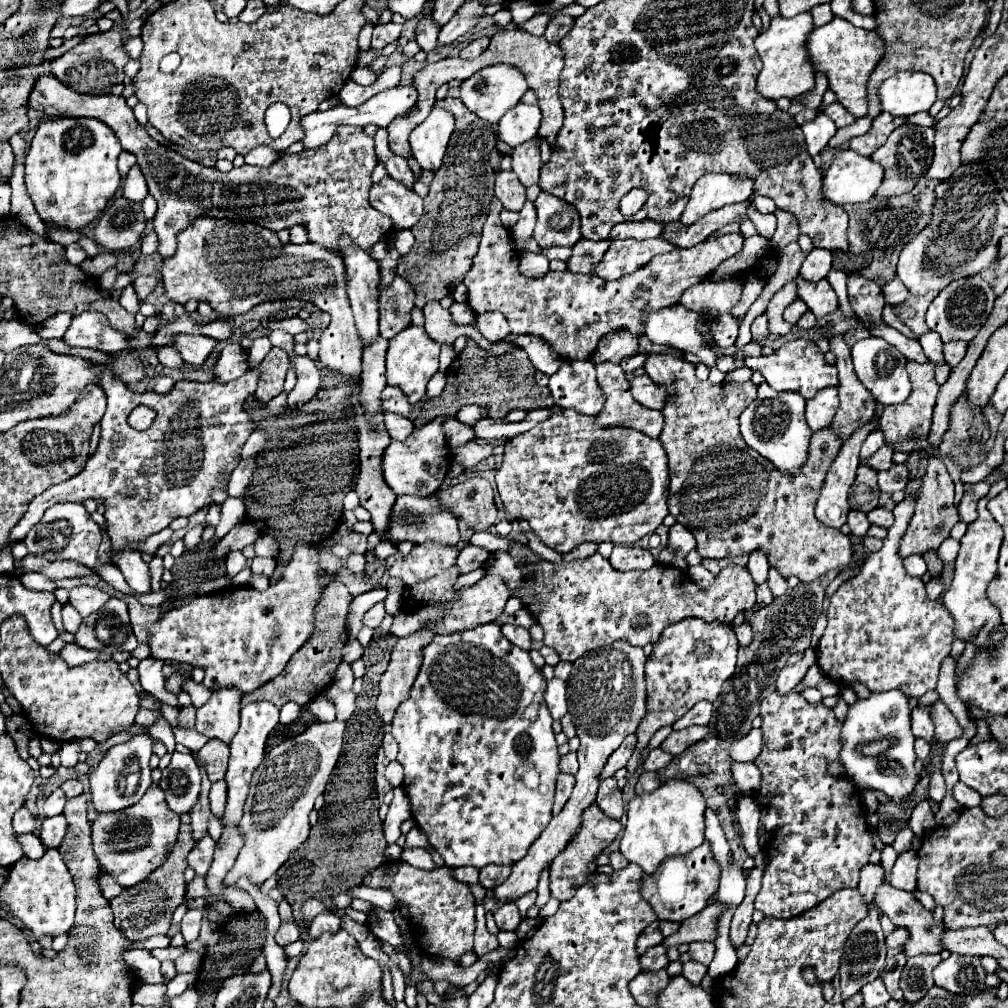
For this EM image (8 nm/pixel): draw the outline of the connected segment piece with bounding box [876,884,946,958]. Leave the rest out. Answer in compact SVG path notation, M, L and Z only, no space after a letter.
M882 884L876 892L876 906L892 920L894 926L906 926L912 932L912 940L908 940L908 948L904 948L904 954L910 958L912 954L932 954L932 952L942 952L942 934L946 932L944 922L936 922L932 910L926 910L912 892L898 890L890 884Z

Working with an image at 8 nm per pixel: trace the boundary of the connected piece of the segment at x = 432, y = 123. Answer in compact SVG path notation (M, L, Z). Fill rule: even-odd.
M434 106L428 118L412 130L410 146L422 170L436 172L440 168L452 132L454 132L454 116L440 106Z

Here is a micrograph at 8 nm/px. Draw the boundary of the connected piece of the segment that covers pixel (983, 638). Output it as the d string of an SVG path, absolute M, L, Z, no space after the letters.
M998 480L996 484L992 484L990 494L984 500L980 500L978 520L968 524L968 532L960 540L962 548L956 558L956 572L954 572L952 586L942 596L944 606L952 612L954 620L956 620L956 636L964 642L972 642L976 648L992 648L1004 638L1002 632L996 632L996 628L1002 626L1000 610L988 600L988 594L986 594L988 584L998 574L998 552L1000 552L1002 538L1004 538L1002 526L988 512L986 502L990 500L990 496L996 496L1004 488L1006 488L1006 480Z

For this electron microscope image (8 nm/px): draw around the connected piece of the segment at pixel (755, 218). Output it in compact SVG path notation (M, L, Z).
M754 204L748 206L748 214L750 214L750 220L756 224L760 236L764 238L772 238L774 232L776 232L776 216L774 214L760 214Z

